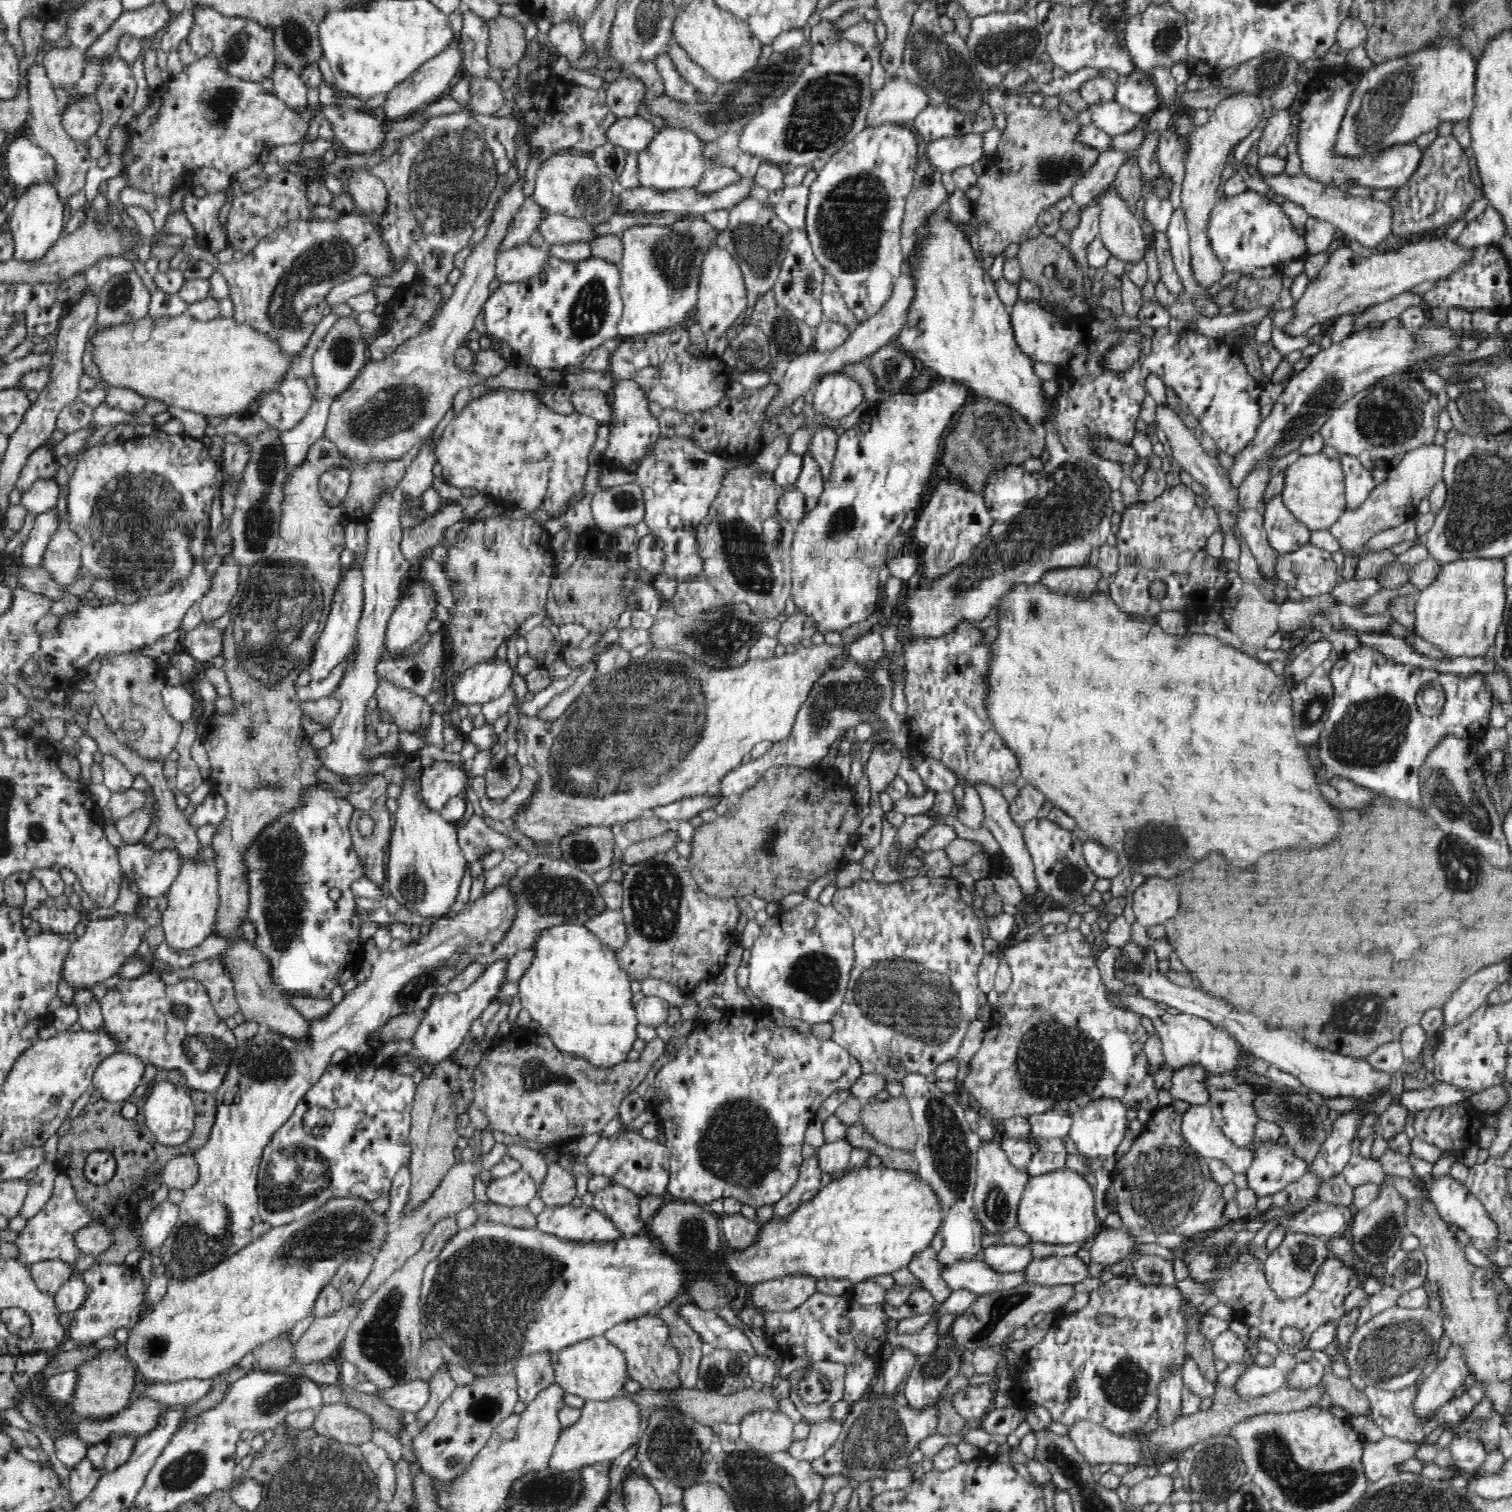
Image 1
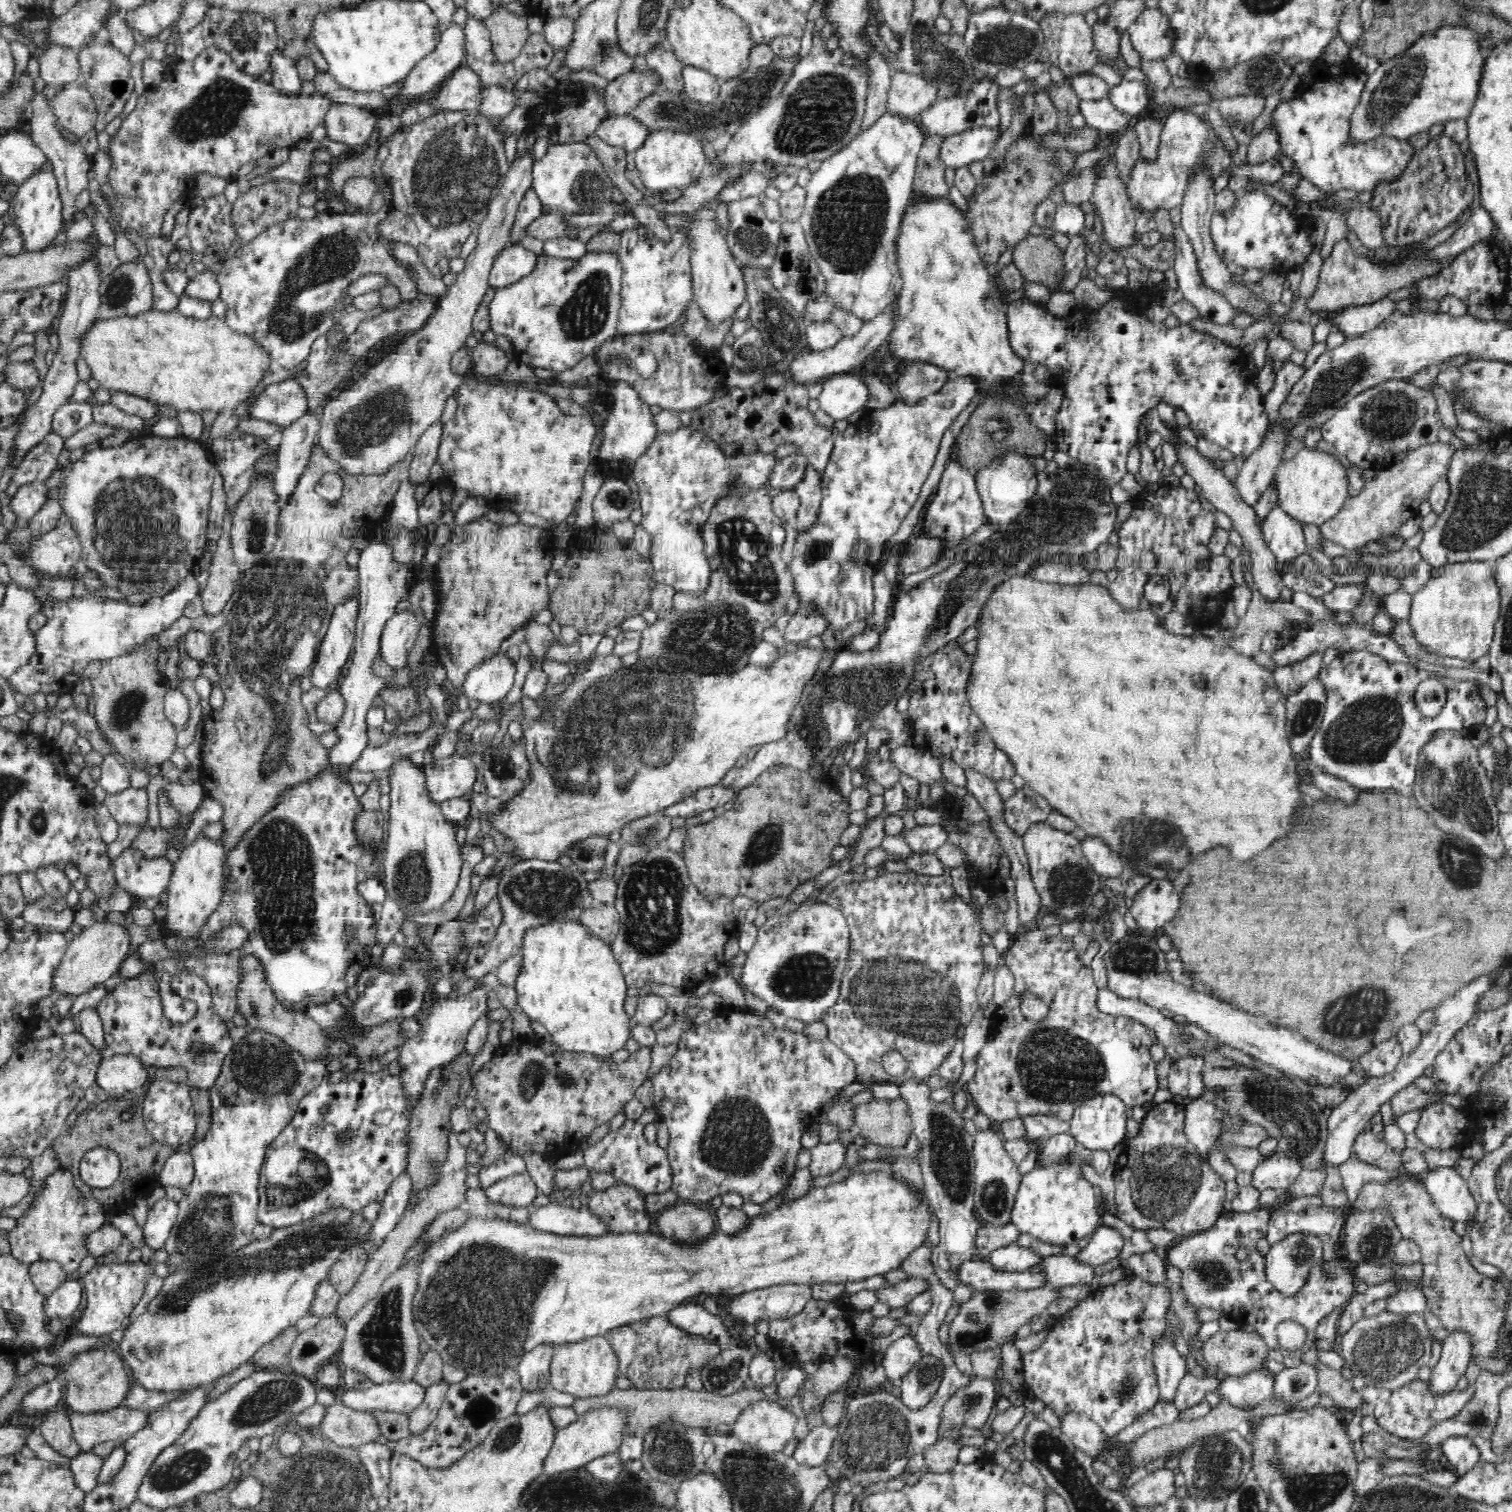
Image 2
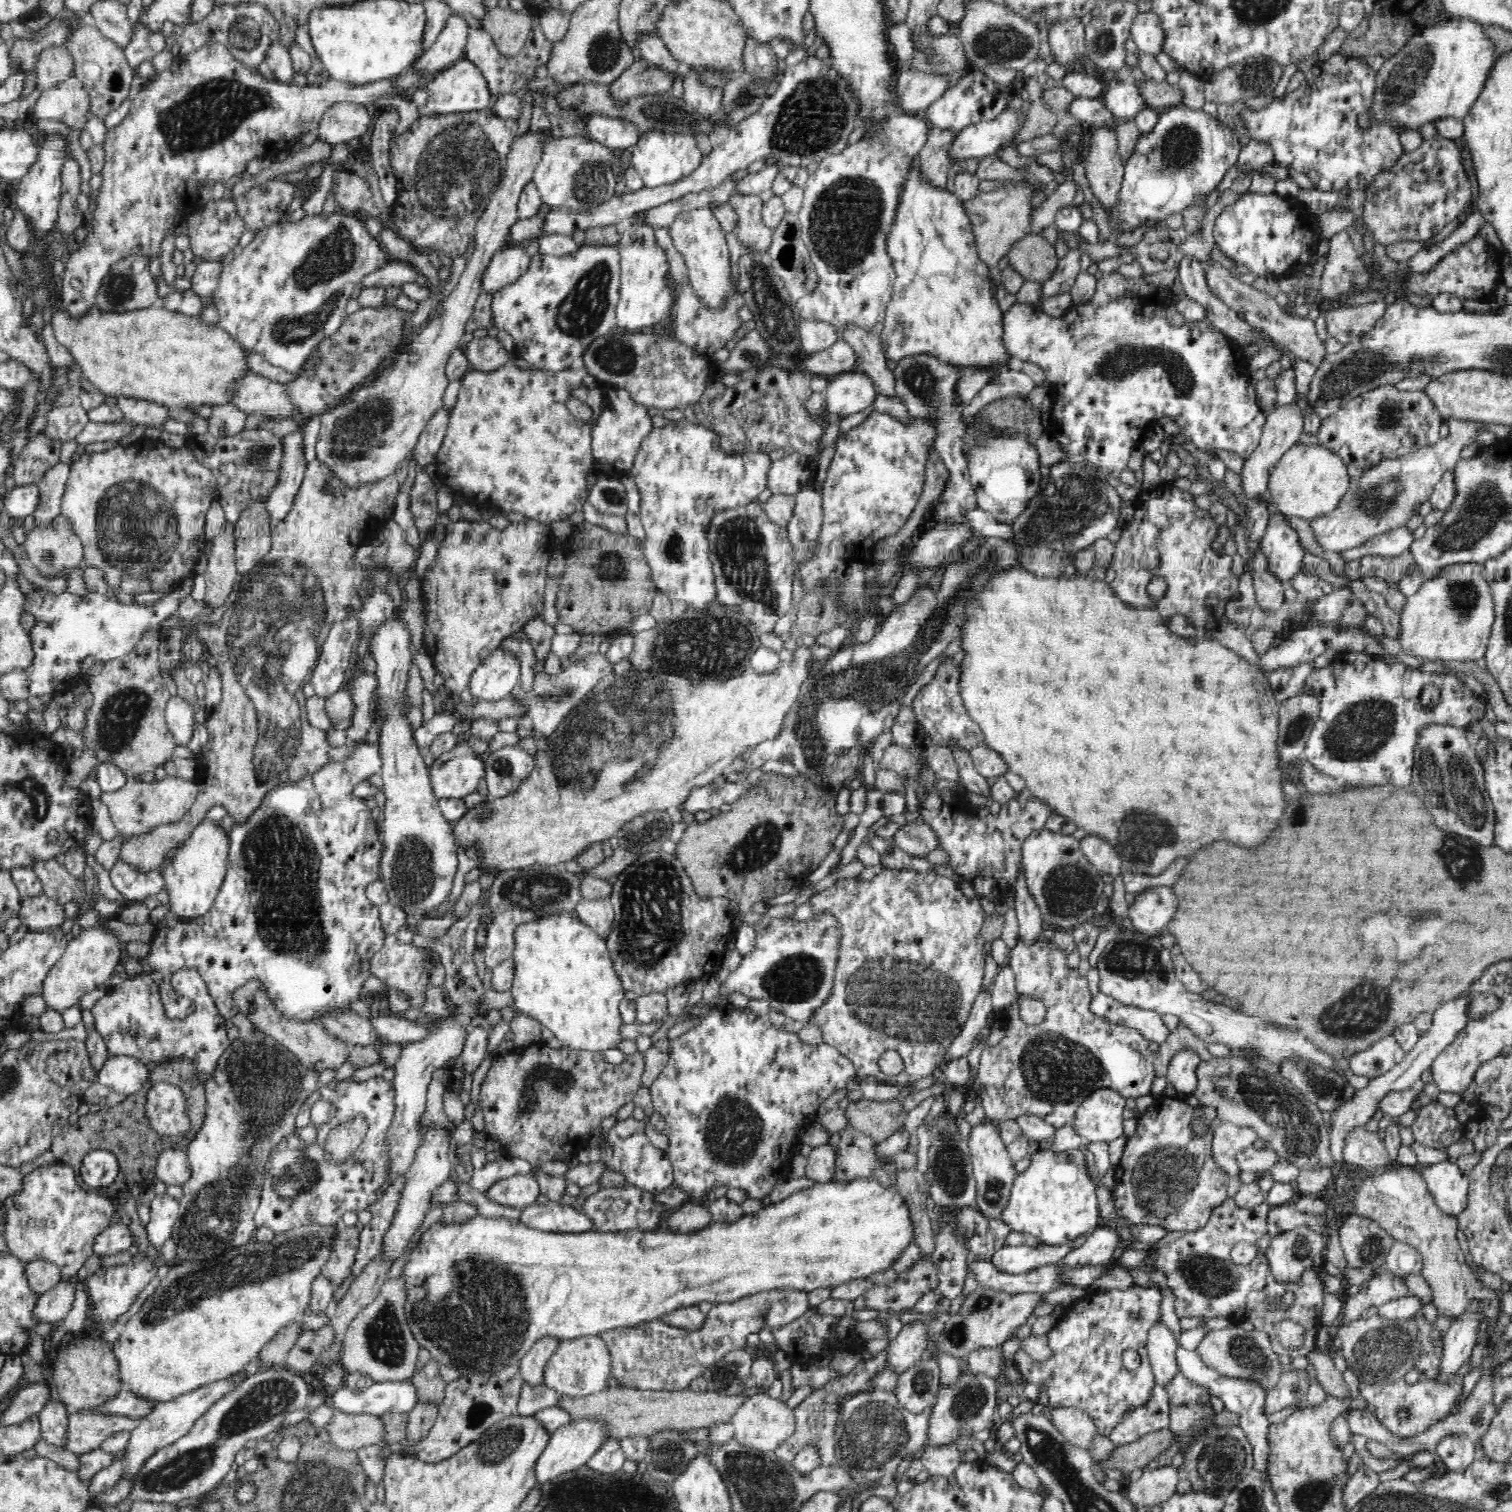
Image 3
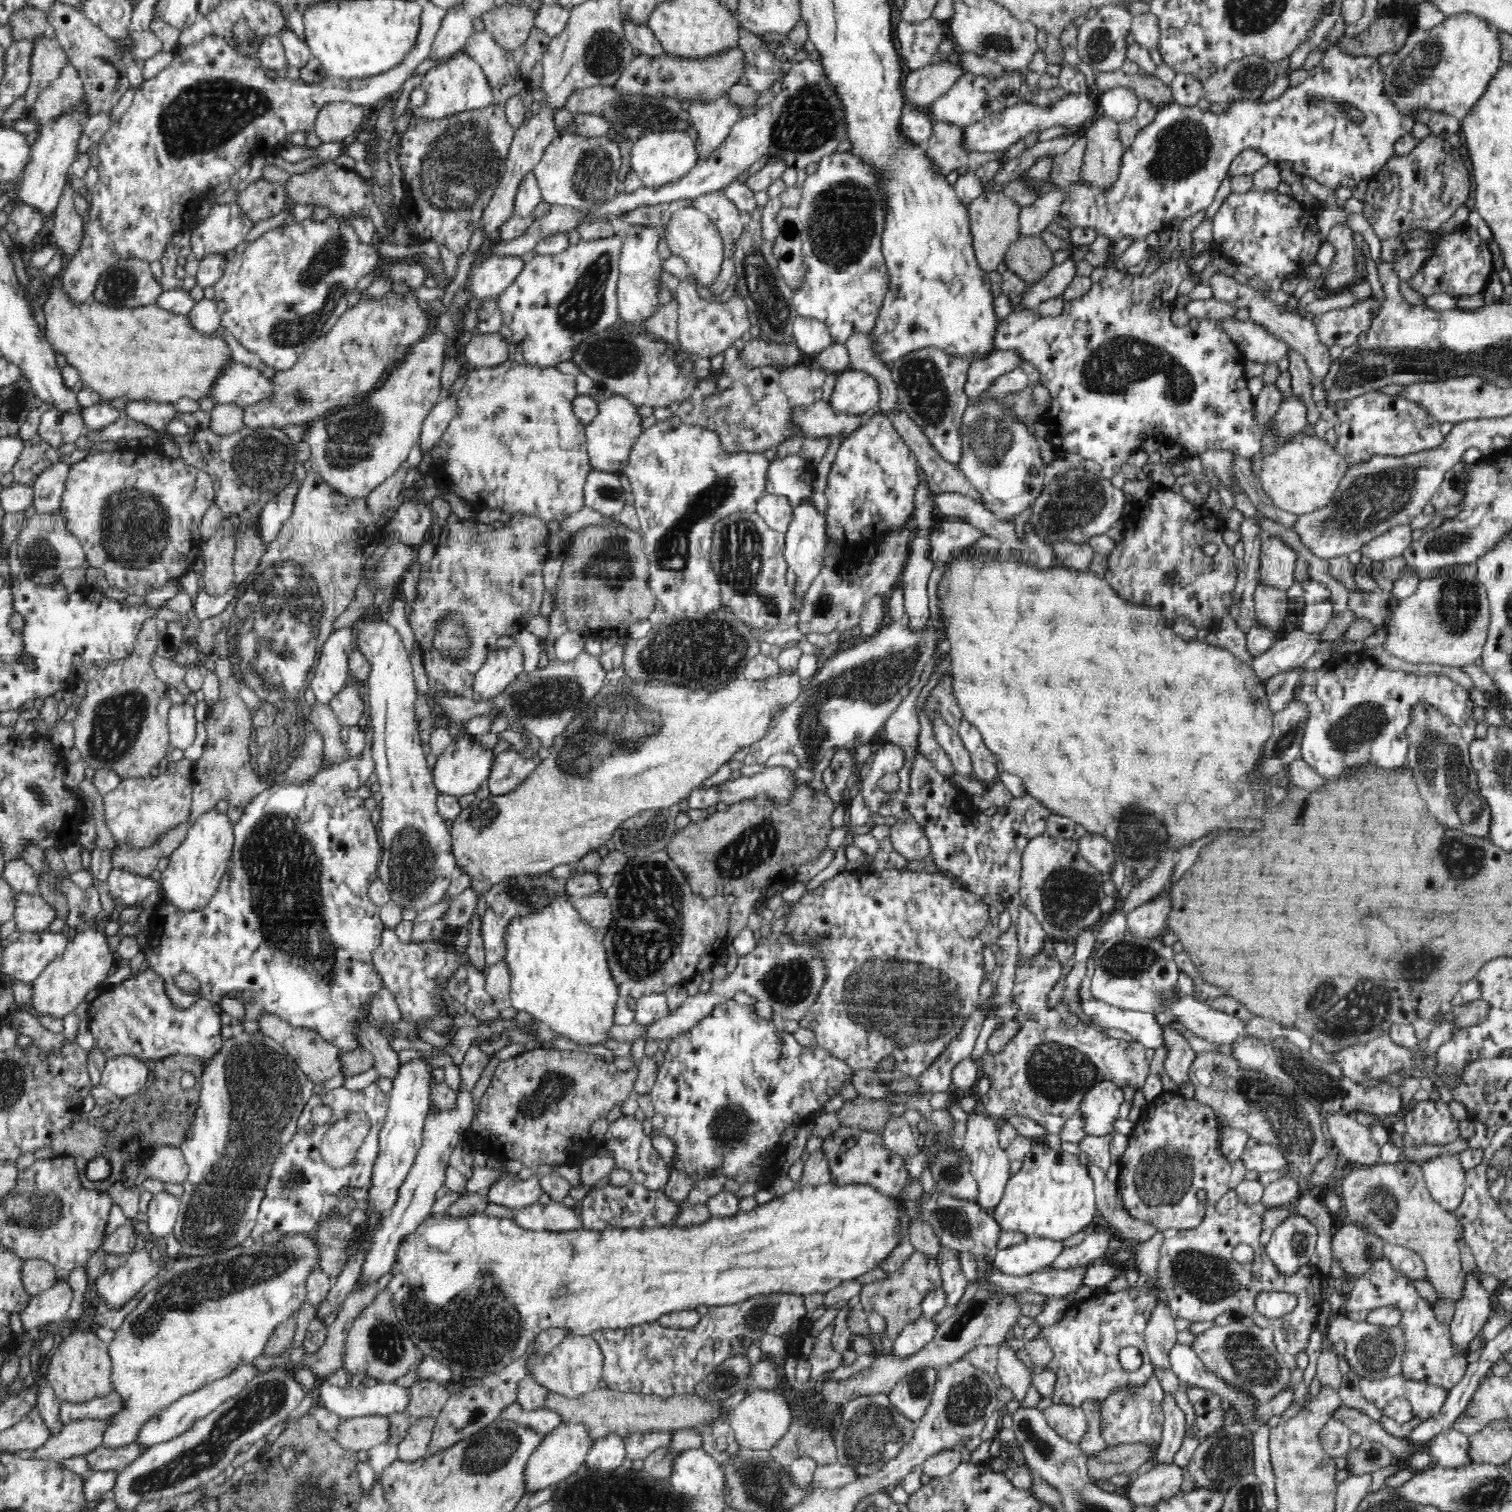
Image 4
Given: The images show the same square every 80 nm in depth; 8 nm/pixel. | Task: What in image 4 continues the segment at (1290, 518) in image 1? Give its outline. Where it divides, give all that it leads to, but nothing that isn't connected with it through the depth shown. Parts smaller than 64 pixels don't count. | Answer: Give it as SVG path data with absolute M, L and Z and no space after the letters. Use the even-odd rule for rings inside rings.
M1265 535L1261 544L1260 577L1262 583L1285 591L1292 586L1298 552L1280 536Z

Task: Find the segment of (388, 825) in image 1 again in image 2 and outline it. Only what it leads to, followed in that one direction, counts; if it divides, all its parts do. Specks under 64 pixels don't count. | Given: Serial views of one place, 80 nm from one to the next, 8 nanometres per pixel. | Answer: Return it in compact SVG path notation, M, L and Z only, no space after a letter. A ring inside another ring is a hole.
M374 810L354 817L353 831L356 843L364 849L370 849L376 861L382 861L382 853L385 850L386 816L382 810Z

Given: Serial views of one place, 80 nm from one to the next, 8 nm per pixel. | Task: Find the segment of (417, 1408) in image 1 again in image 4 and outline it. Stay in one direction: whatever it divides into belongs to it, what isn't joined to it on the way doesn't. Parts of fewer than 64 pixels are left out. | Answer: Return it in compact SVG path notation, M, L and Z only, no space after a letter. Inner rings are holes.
M324 1381L319 1390L324 1407L346 1418L368 1415L387 1417L392 1413L407 1412L411 1402L409 1388L393 1383L363 1388L353 1382L336 1387Z

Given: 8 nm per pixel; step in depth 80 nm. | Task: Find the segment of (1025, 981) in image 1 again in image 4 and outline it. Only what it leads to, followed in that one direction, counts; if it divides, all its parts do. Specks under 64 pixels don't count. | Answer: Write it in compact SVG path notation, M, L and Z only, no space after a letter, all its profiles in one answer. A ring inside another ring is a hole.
M1042 948L1033 957L1028 957L1018 950L1015 955L1013 999L1018 1012L1013 1019L1018 1024L1018 1032L1010 1038L1010 1042L1002 1050L998 1052L986 1050L982 1055L982 1064L980 1063L982 1078L990 1080L990 1089L980 1099L985 1114L1001 1122L1014 1115L1033 1118L1047 1129L1047 1137L1060 1133L1068 1119L1079 1112L1084 1095L1100 1082L1113 1081L1114 1086L1122 1090L1134 1088L1136 1092L1142 1091L1151 1074L1146 1045L1136 1038L1122 1040L1108 1036L1108 1027L1098 1024L1094 1026L1094 1021L1086 1022L1084 1018L1078 1016L1078 1012L1070 1012L1070 1002L1062 998L1054 1006L1048 1004L1048 996L1063 974L1062 962L1056 954L1046 954Z

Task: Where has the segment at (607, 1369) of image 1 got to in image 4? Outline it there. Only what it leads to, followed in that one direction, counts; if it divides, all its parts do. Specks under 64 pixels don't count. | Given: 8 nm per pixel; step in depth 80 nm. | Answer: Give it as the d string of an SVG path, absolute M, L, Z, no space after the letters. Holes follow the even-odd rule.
M592 1335L568 1336L548 1356L542 1359L527 1355L528 1373L541 1386L548 1388L552 1393L562 1394L566 1397L581 1397L584 1394L599 1389L600 1380L604 1380L603 1367L605 1357L599 1342Z

